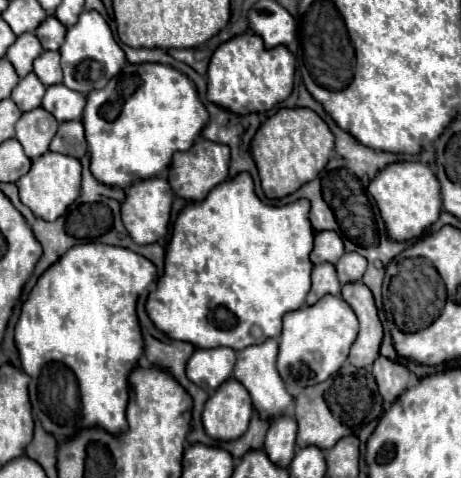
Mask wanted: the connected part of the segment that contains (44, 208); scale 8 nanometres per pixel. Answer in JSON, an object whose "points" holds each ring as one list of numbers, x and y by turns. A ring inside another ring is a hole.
{"points":[[45,152,41,158,33,160,29,174,25,174,17,182,17,188,19,188,21,202,25,206,29,206,37,218,49,220,49,222,57,220,69,208,69,204,73,204,73,200,79,194,81,164,77,158,69,158,69,156,57,154,57,152]]}

